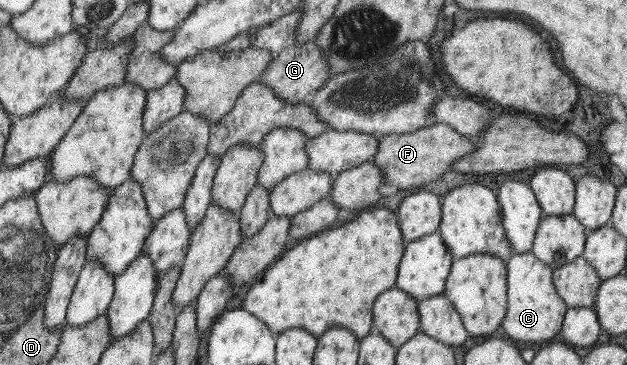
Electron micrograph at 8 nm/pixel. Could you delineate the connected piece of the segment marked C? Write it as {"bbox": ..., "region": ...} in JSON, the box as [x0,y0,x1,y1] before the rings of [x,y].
{"bbox":[503,251,567,342],"region":[[[531,251],[512,255],[507,261],[509,266],[510,306],[503,320],[503,330],[511,340],[517,342],[545,342],[560,334],[566,316],[567,306],[559,297],[554,285],[554,268],[545,265]]]}

